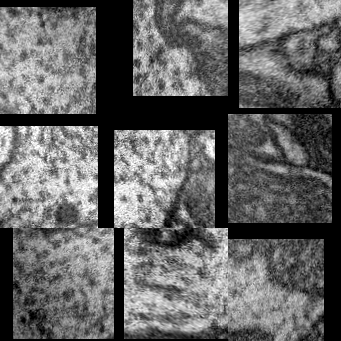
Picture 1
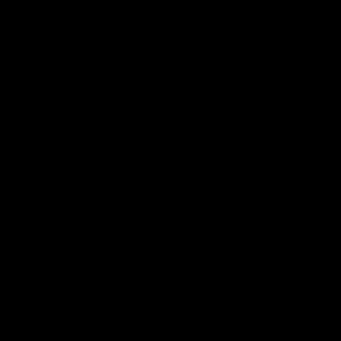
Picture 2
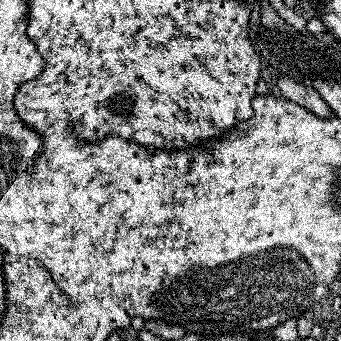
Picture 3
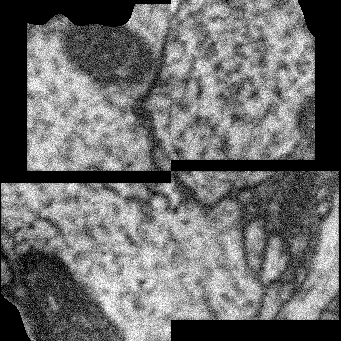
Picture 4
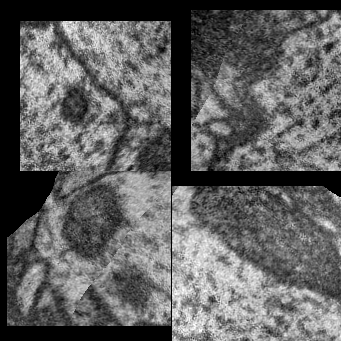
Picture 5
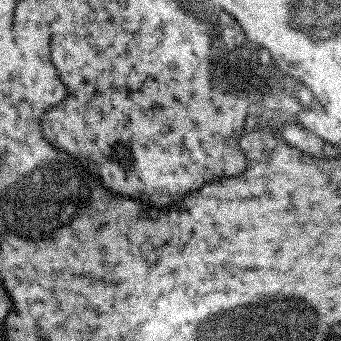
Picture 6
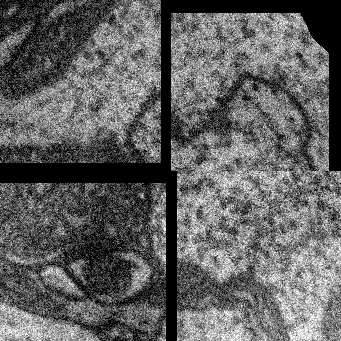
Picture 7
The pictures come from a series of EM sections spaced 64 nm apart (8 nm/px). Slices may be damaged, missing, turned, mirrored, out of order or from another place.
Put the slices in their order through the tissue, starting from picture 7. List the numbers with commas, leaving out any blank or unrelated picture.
7, 1, 5, 3, 4, 6

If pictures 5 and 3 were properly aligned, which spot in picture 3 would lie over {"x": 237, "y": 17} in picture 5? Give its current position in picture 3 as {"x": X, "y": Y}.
{"x": 306, "y": 92}

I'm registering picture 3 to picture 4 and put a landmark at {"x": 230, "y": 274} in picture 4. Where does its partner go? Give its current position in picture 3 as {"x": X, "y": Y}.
{"x": 322, "y": 138}

